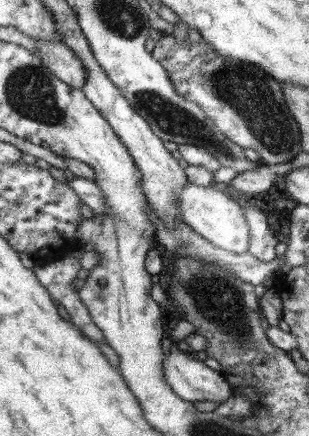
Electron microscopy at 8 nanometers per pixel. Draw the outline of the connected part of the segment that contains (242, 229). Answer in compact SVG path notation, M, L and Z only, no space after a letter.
M188 181L188 184L180 189L178 206L184 217L184 223L189 225L208 243L231 253L245 253L248 251L250 227L243 206L229 197L227 188L216 184L199 187Z

